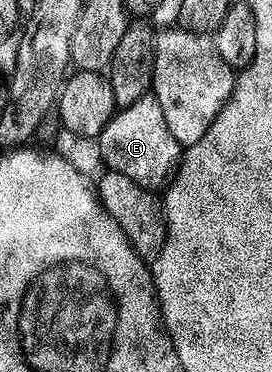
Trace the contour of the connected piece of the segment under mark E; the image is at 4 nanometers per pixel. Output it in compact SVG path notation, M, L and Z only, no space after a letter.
M153 95L136 99L136 103L123 105L115 112L114 117L100 131L96 138L102 164L109 171L120 171L120 175L128 175L140 187L155 191L165 190L178 172L178 162L182 160L184 146L172 135L168 122L164 119L164 111Z

